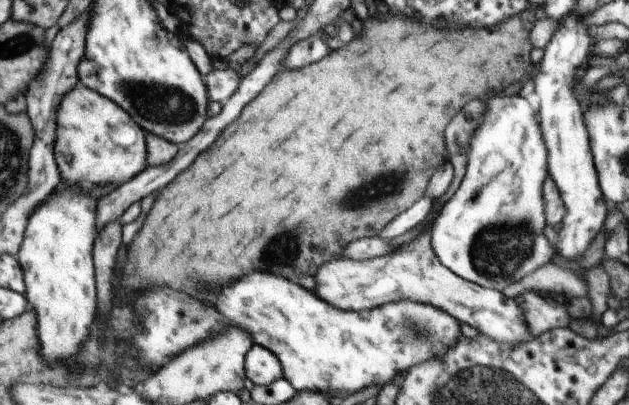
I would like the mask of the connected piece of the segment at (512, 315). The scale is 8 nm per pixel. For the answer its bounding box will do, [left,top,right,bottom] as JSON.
[313,209,529,346]

